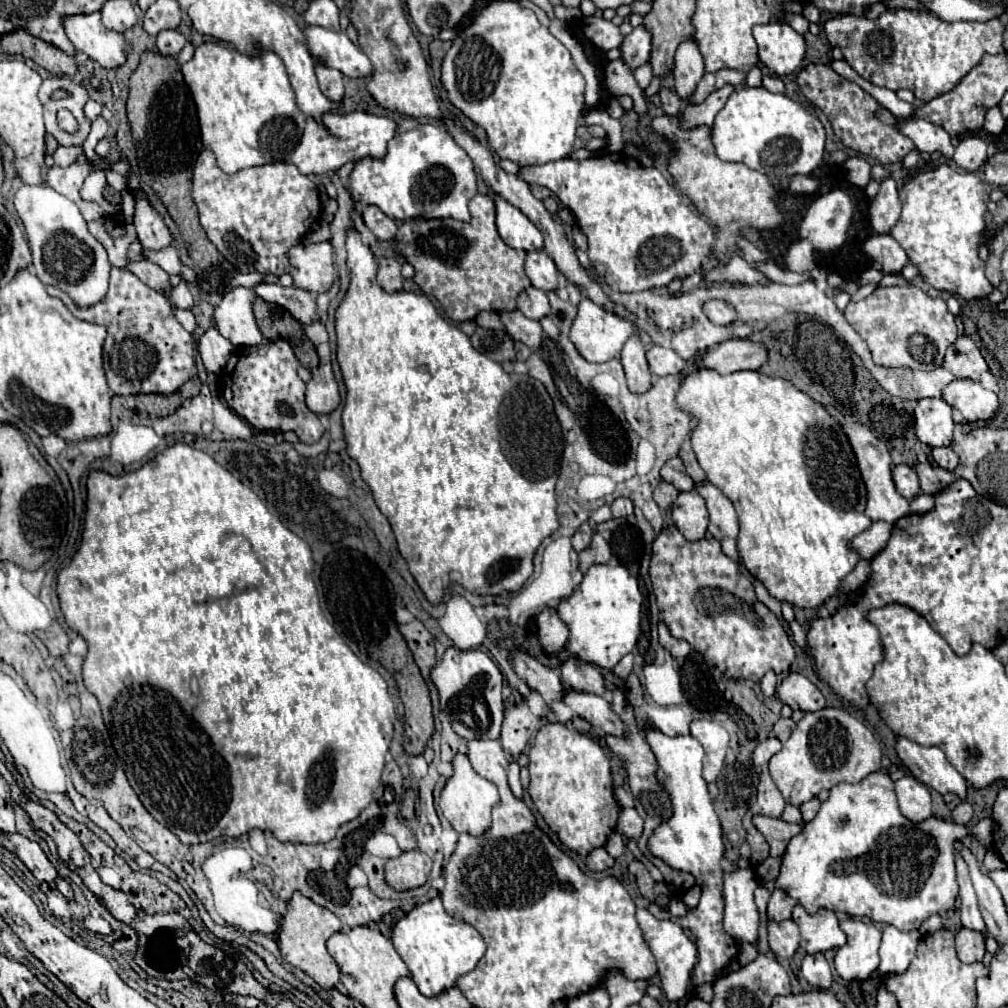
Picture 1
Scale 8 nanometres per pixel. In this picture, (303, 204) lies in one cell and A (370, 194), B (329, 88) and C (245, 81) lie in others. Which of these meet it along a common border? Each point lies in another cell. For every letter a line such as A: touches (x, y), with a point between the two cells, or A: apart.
A: apart
B: apart
C: touches (253, 166)

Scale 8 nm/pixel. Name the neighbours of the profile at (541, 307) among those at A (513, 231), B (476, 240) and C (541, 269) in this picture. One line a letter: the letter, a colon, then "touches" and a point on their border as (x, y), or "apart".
A: apart
B: touches (518, 295)
C: touches (539, 288)

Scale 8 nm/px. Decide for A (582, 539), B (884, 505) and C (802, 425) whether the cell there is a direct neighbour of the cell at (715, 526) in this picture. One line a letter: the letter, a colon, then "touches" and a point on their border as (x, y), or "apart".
A: apart
B: apart
C: touches (736, 514)

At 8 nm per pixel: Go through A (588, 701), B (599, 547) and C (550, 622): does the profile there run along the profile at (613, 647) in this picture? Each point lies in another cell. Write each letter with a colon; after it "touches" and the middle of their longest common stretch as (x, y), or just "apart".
A: apart
B: touches (598, 563)
C: touches (564, 624)

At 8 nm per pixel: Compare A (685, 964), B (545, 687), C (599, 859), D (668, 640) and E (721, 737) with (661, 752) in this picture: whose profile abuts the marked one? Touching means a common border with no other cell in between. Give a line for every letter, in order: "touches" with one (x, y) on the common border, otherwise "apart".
A: touches (686, 934)
B: apart
C: apart
D: apart
E: touches (703, 756)

